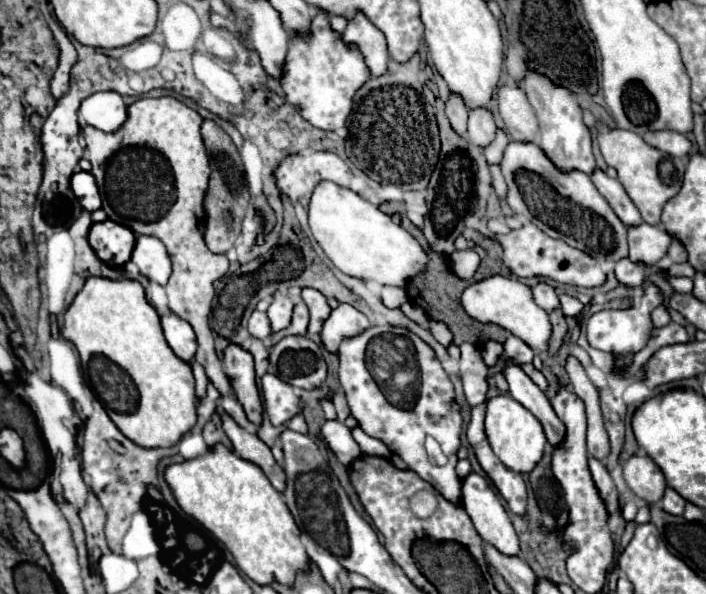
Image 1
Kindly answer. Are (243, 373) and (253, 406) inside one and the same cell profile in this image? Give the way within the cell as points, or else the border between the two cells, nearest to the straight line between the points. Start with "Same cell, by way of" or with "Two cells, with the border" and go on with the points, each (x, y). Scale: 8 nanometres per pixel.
Same cell, by way of (249, 389)

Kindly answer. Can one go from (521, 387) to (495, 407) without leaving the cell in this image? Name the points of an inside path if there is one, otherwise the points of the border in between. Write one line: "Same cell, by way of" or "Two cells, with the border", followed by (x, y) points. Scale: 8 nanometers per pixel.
Two cells, with the border (508, 394), (540, 420), (546, 433), (548, 446)

